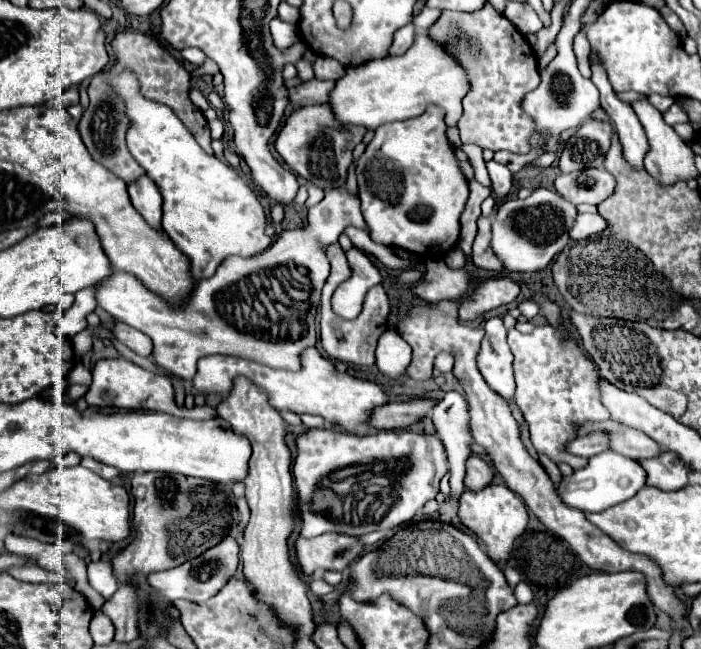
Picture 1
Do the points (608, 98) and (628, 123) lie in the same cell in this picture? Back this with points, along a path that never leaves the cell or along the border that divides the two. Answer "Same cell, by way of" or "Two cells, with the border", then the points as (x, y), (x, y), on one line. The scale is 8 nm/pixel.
Same cell, by way of (621, 110)

